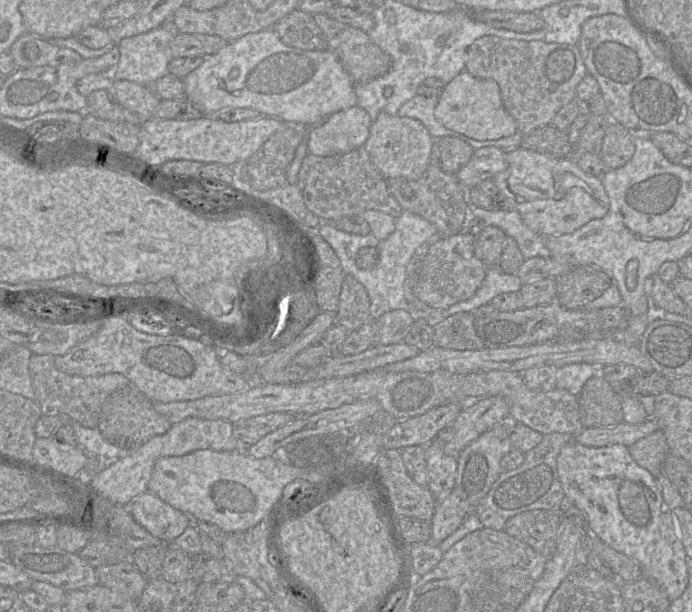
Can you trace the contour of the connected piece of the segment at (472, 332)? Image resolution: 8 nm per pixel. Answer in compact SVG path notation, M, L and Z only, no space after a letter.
M473 313L449 316L434 326L436 345L451 350L482 350L483 341L474 326Z

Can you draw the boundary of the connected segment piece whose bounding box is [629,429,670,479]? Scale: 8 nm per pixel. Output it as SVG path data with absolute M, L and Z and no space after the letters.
M659 429L629 447L634 461L656 479L663 472L663 463L670 453L667 440Z

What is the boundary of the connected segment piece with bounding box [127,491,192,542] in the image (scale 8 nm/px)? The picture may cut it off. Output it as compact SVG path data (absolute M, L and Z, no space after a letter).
M148 491L135 497L127 509L139 525L166 542L172 542L192 523L190 516Z

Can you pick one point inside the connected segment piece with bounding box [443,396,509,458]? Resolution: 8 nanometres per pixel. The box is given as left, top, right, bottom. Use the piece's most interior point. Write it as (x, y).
(476, 418)

